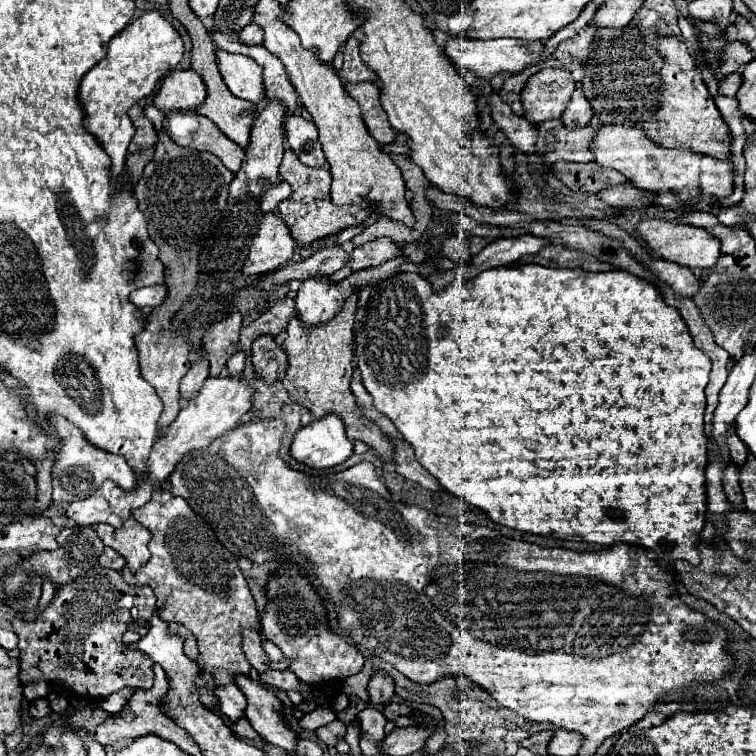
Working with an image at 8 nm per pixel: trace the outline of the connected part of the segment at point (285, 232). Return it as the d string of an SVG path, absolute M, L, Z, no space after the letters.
M266 213L252 239L244 273L268 273L286 265L294 255L294 237L278 213Z

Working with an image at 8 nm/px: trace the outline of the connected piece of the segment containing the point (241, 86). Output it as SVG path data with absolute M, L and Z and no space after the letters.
M216 49L216 61L228 89L246 101L256 103L258 107L266 105L266 89L262 83L262 67L246 55L232 55Z

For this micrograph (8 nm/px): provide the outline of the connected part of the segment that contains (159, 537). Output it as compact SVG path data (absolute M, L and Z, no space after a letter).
M154 491L142 509L132 511L132 517L152 533L148 543L152 557L134 575L124 569L124 581L150 585L158 597L158 615L194 633L204 669L214 675L216 685L236 683L236 675L248 677L252 667L242 651L242 629L260 631L260 615L236 557L218 541L214 531L188 503L182 497L174 497L170 491Z

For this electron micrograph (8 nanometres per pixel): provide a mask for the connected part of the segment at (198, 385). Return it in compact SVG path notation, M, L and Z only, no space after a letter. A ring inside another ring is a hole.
M200 359L196 361L190 371L182 377L182 383L180 383L180 395L186 397L186 399L192 399L194 395L198 395L198 391L202 389L202 383L204 379L208 377L208 361L206 359Z

